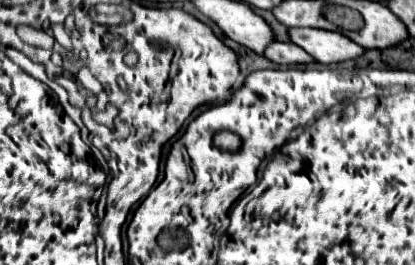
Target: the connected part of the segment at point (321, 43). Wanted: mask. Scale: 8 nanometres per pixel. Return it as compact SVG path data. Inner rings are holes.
M289 28L291 40L309 52L321 64L345 62L363 56L365 48L349 40L339 32L315 30L315 28Z

